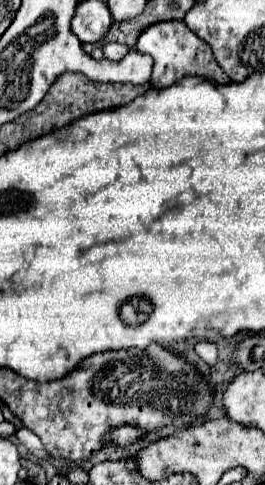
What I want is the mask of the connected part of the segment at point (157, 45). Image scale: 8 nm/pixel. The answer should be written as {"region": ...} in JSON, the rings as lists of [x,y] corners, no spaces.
{"region":[[[164,21],[160,25],[150,25],[146,29],[146,33],[142,33],[138,37],[136,49],[140,53],[148,53],[154,59],[154,71],[150,77],[150,85],[154,89],[164,89],[164,87],[176,83],[178,79],[182,79],[184,75],[200,75],[200,77],[206,77],[216,83],[230,81],[228,75],[224,77],[222,67],[216,63],[210,45],[206,41],[198,41],[198,37],[194,33],[190,33],[190,29],[182,21]]]}

